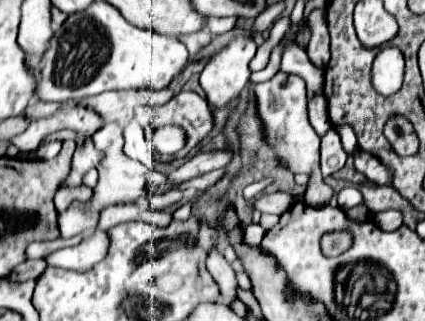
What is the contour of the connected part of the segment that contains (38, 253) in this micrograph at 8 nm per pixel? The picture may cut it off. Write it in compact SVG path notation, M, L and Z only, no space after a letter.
M76 235L69 239L61 237L53 241L33 242L26 249L26 257L28 259L46 259L51 253L73 245L79 244L83 240L83 235Z

